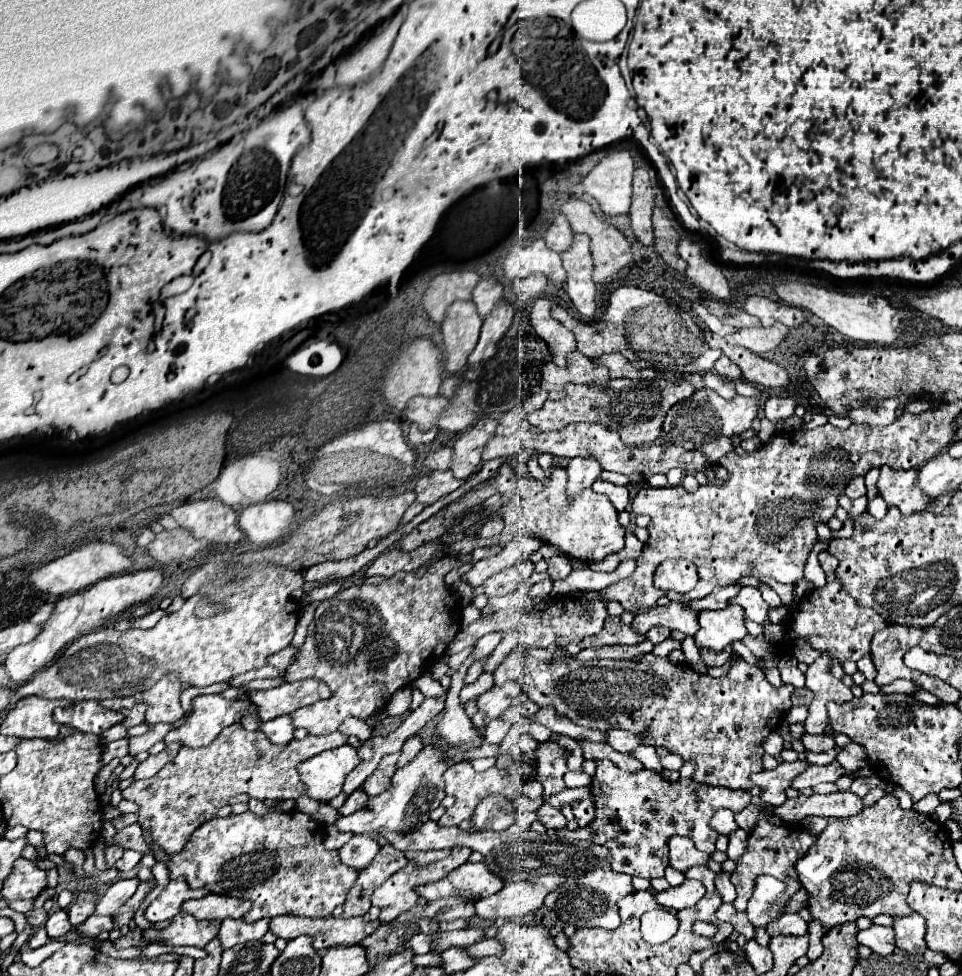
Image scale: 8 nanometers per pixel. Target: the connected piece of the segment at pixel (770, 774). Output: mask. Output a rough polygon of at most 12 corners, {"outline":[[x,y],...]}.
{"outline":[[782,762],[762,770],[752,782],[770,806],[786,800],[784,790],[808,762]]}

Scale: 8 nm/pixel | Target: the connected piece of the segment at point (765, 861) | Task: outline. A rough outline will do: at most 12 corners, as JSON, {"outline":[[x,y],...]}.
{"outline":[[762,812],[736,862],[734,908],[746,910],[754,880],[796,876],[816,842],[806,830],[780,828]]}

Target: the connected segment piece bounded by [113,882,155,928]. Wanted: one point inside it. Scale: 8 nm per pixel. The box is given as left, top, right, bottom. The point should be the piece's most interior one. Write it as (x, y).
(126, 912)

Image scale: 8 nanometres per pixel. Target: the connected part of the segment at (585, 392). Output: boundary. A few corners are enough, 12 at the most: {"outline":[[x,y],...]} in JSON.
{"outline":[[688,380],[568,384],[566,398],[530,414],[542,432],[572,422],[654,442],[666,412],[694,394]]}

